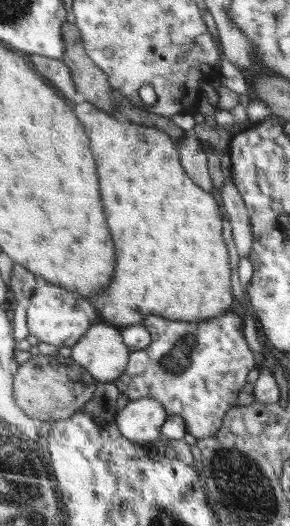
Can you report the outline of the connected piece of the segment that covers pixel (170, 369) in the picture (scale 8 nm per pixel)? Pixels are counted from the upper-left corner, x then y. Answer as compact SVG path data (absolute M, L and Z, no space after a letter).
M227 311L215 318L193 322L150 315L141 324L150 332L151 342L140 351L130 354L125 372L114 380L119 393L125 394L129 401L145 397L158 399L168 416L183 417L186 432L197 440L213 436L222 428L223 418L235 406L237 394L243 388L247 374L257 364L256 356L247 348L243 338L243 320L234 311Z

